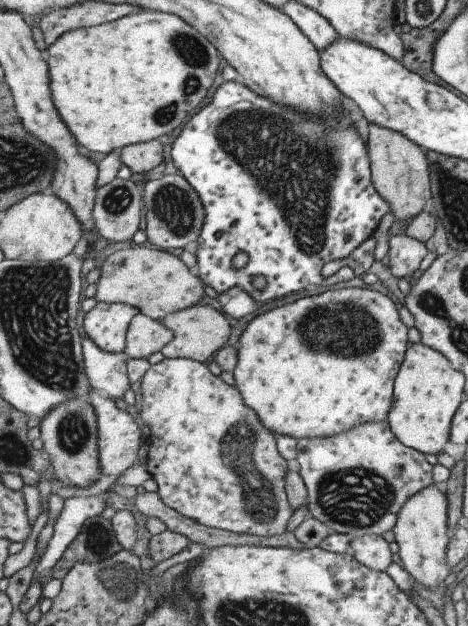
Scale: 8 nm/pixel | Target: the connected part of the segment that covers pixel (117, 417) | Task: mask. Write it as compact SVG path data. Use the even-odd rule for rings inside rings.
M93 389L88 392L87 398L95 414L97 428L96 436L96 462L98 463L99 474L110 474L116 476L135 464L137 450L140 448L140 425L134 422L132 413L129 410L120 410L108 398L97 393Z

